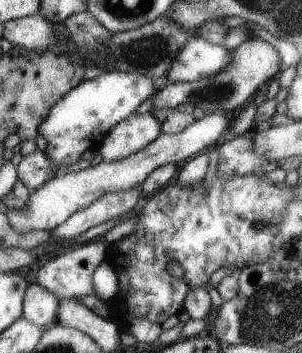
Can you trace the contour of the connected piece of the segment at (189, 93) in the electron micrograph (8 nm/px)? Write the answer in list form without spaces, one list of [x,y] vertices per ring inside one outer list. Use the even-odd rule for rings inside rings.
[[[260,37],[249,38],[231,51],[231,62],[219,74],[211,74],[211,78],[198,81],[169,83],[164,89],[159,90],[153,108],[150,112],[175,108],[179,104],[192,102],[193,106],[204,113],[215,111],[227,112],[228,115],[236,113],[249,100],[260,97],[275,74],[279,72],[281,56],[279,50]]]

